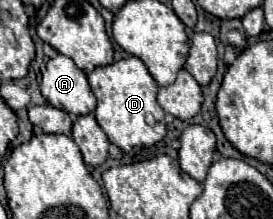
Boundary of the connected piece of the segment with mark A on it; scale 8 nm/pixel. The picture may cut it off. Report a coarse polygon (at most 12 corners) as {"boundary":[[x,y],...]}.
{"boundary":[[65,55],[47,61],[41,93],[73,117],[97,105],[85,73]]}

